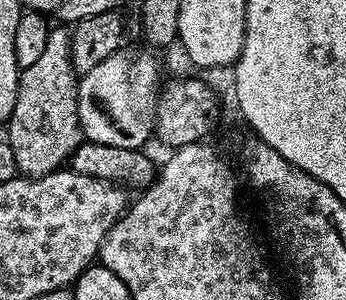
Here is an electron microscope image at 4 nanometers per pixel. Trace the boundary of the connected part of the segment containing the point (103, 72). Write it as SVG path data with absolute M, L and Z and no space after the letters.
M144 49L141 55L124 54L106 57L102 65L94 65L94 69L79 76L76 84L78 121L87 142L138 151L154 135L156 100L162 78L151 50Z

